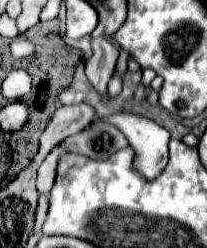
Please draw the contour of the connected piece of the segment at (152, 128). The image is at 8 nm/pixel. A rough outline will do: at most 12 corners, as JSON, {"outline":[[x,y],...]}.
{"outline":[[122,110],[104,118],[136,152],[136,168],[156,178],[168,162],[170,132]]}

